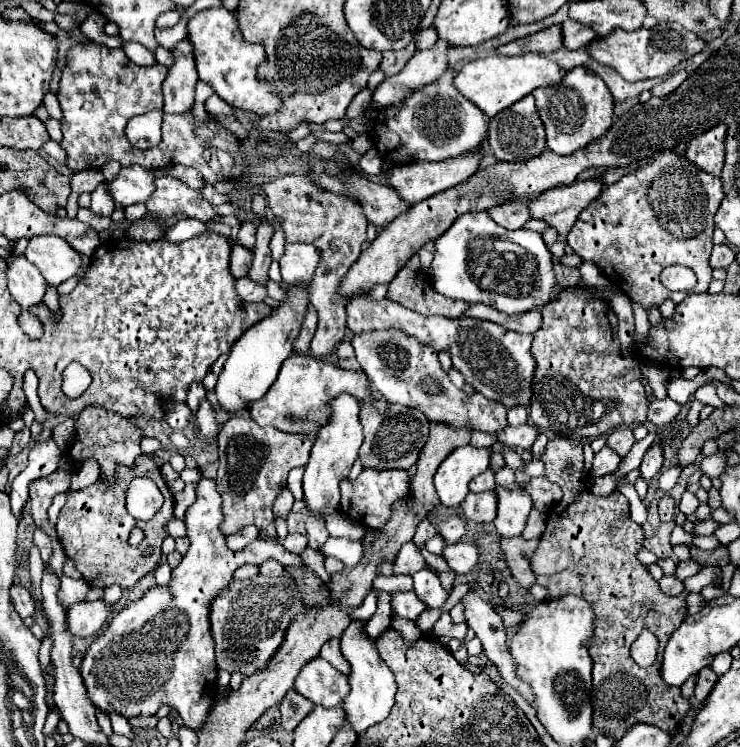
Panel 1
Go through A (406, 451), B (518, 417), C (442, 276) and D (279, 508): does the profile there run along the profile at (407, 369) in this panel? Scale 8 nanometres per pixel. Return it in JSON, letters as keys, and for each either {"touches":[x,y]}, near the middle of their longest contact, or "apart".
{"A":{"touches":[412,408]},"B":{"touches":[506,416]},"C":"apart","D":"apart"}

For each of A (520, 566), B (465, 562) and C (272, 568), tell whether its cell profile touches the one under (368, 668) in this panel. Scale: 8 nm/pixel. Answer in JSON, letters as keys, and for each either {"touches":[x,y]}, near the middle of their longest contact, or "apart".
{"A":"apart","B":"apart","C":"apart"}

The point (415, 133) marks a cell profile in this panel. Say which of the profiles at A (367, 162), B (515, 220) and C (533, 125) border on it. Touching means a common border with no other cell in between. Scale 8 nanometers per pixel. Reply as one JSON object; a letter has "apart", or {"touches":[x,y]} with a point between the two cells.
{"A":{"touches":[378,152]},"B":"apart","C":{"touches":[487,130]}}

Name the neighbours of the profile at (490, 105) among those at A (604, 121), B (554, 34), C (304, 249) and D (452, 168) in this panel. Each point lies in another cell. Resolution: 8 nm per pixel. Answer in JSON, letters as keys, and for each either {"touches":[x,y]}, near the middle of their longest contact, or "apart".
{"A":{"touches":[550,85]},"B":{"touches":[522,54]},"C":"apart","D":"apart"}

